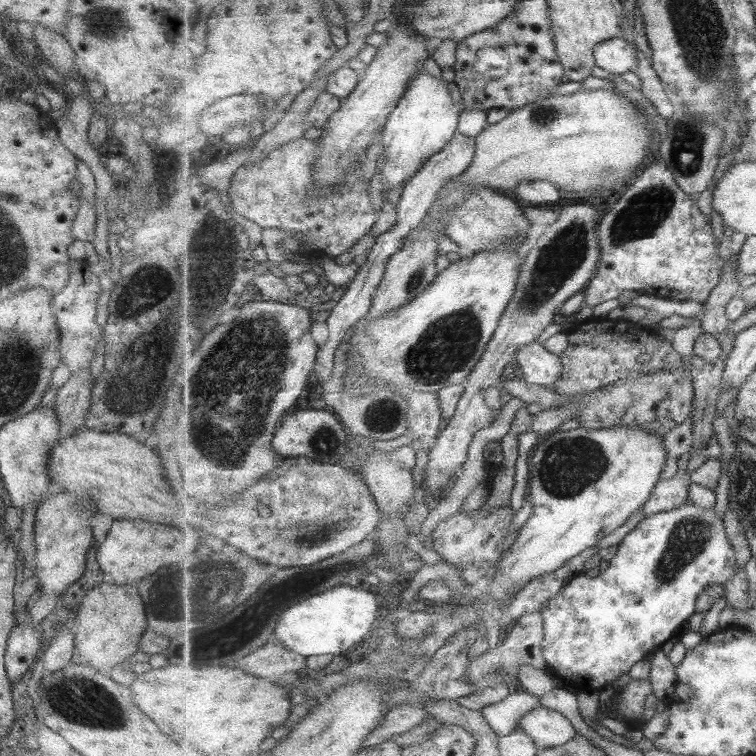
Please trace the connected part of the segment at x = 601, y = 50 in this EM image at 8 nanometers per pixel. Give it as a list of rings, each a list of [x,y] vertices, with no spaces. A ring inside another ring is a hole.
[[[624,37],[611,38],[609,41],[601,42],[596,47],[597,66],[607,70],[613,75],[632,72],[638,64],[638,52],[634,43],[628,42]]]

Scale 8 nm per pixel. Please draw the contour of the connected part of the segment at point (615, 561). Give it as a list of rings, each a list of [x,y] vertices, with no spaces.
[[[688,502],[683,504],[679,509],[653,514],[645,517],[637,527],[629,533],[619,545],[619,550],[614,558],[610,561],[610,567],[601,572],[598,577],[590,577],[590,574],[580,574],[572,582],[569,582],[542,610],[541,613],[545,618],[546,638],[543,642],[543,649],[549,670],[558,678],[562,679],[568,685],[575,685],[576,690],[581,692],[611,691],[612,684],[622,674],[629,674],[630,670],[644,660],[646,655],[657,653],[662,646],[676,638],[685,630],[685,625],[690,618],[697,612],[697,604],[701,594],[714,584],[728,584],[740,571],[738,568],[738,556],[736,548],[728,536],[724,519],[718,515],[718,512],[712,508],[706,508],[696,503]]]

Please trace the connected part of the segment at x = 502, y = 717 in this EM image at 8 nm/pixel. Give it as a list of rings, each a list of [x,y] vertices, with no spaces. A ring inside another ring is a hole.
[[[517,691],[504,702],[487,707],[483,714],[500,737],[514,734],[521,728],[522,718],[540,709],[540,698],[527,691]]]

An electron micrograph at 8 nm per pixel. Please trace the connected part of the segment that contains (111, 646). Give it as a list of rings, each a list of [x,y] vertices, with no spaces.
[[[101,583],[89,590],[82,599],[77,612],[78,631],[75,634],[75,647],[84,661],[100,672],[112,670],[118,663],[126,662],[139,650],[139,640],[147,630],[147,618],[140,593],[135,584],[116,585]]]

